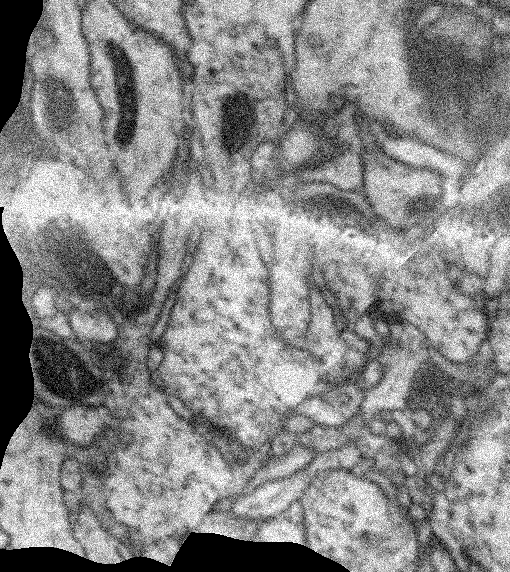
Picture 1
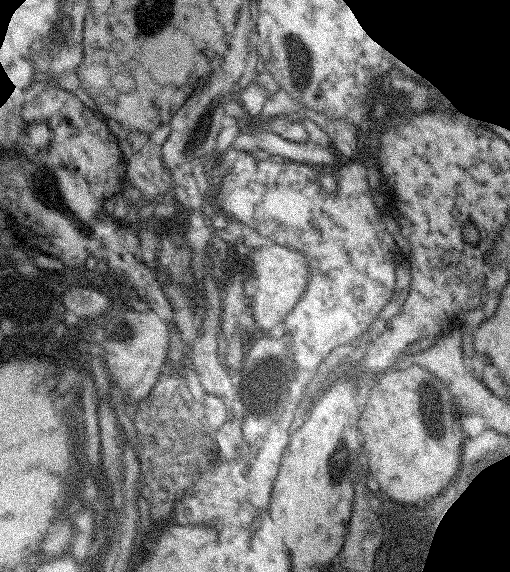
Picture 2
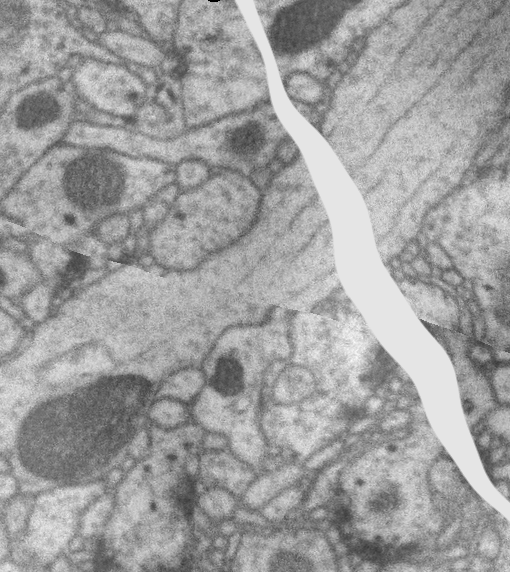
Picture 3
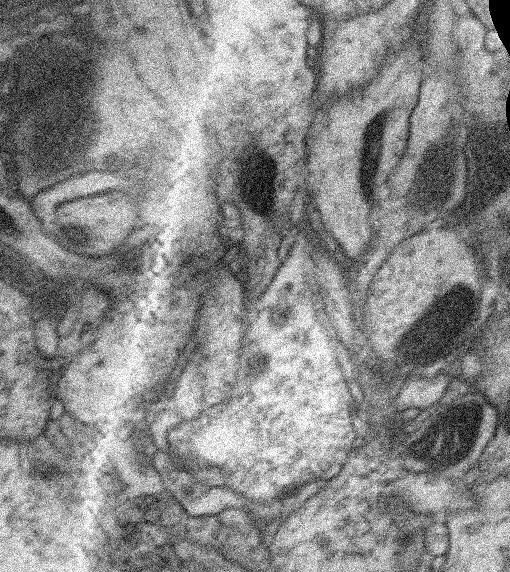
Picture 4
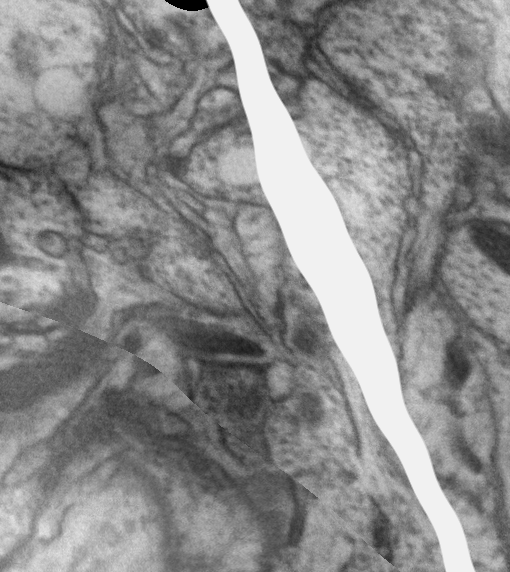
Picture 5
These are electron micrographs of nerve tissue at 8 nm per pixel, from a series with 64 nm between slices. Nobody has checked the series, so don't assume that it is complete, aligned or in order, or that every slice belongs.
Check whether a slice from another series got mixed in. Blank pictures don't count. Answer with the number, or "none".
3

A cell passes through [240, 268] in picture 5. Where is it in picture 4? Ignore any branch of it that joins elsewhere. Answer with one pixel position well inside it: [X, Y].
[187, 401]

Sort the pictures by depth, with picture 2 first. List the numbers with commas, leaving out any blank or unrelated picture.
2, 5, 1, 4

